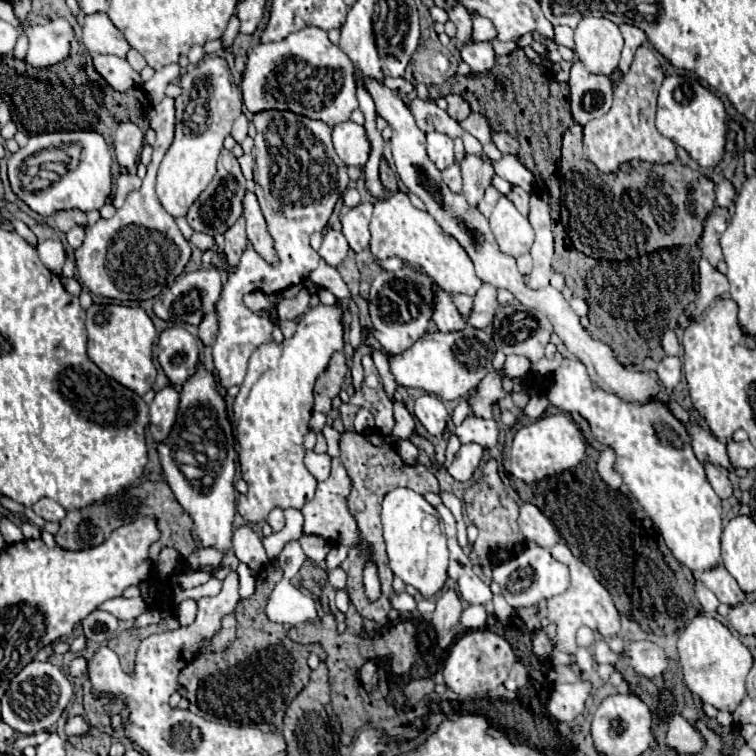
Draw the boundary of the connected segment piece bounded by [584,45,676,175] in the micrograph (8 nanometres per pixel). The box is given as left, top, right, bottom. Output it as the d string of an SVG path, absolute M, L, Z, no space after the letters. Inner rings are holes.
M638 47L630 71L614 89L614 105L600 119L592 119L584 125L584 153L604 175L618 171L622 163L632 159L642 159L650 163L674 163L676 149L670 139L666 139L654 125L656 117L656 97L664 81L662 67L648 47ZM652 137L652 143L650 143Z

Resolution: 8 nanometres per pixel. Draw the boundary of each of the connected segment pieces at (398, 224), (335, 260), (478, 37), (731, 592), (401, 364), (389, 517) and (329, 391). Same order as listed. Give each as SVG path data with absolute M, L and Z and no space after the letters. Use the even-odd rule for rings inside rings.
M402 189L394 191L390 197L374 203L370 231L372 231L370 249L372 249L374 257L388 259L394 255L408 263L416 263L434 279L434 283L440 289L444 289L448 293L474 295L478 291L478 287L482 285L482 281L474 273L474 265L470 263L470 257L460 247L460 243L454 237L446 235L440 229L440 225L426 211L418 211L410 203L408 193Z
M328 229L324 233L322 247L318 249L320 257L324 257L324 261L334 267L346 259L348 251L350 251L350 245L346 243L346 237L342 235L342 231L336 231L336 229Z
M472 17L472 37L470 37L470 43L474 41L492 41L496 37L496 29L492 25L492 21L488 19L482 19L482 17Z
M718 565L718 567L710 569L710 571L704 571L698 577L704 581L704 585L710 591L714 591L714 595L718 597L718 601L724 603L724 605L734 607L738 603L746 603L748 601L746 593L738 587L736 579L722 565Z
M466 327L456 333L426 333L408 351L390 359L390 371L396 377L396 383L402 387L424 389L442 401L454 401L460 397L466 399L470 391L486 377L486 373L492 371L492 359L492 335L476 327Z
M394 489L382 501L382 525L394 575L418 589L426 599L436 595L444 587L448 569L448 545L442 519L436 509L412 489Z
M334 353L330 359L330 365L326 373L316 381L314 387L314 411L320 413L330 413L332 411L332 399L340 395L342 385L346 381L348 365L344 353Z

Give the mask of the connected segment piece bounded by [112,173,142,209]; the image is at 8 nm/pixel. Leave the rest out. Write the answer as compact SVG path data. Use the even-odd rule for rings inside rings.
M120 175L118 179L116 179L116 189L114 189L114 199L112 199L112 205L116 207L116 209L120 209L122 205L124 205L124 199L128 197L128 193L132 193L132 191L136 191L136 189L140 189L140 185L142 185L142 181L138 179L138 175Z

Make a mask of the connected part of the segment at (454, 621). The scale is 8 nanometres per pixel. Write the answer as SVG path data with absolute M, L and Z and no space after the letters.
M444 589L436 599L436 609L432 613L432 625L438 637L444 637L454 625L458 625L462 615L462 601L454 589Z

